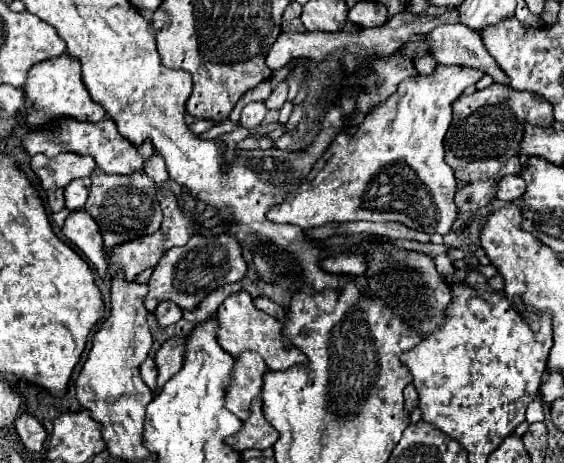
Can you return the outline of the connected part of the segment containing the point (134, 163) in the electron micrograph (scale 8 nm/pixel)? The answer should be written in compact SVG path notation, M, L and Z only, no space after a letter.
M74 118L54 120L46 128L30 132L22 144L24 144L24 148L28 150L30 156L34 156L38 152L44 152L50 158L56 156L56 154L60 154L60 152L90 154L90 156L94 156L98 168L104 170L106 174L132 174L136 170L144 170L144 164L156 154L152 144L134 146L126 138L122 138L120 132L118 132L118 128L116 128L116 124L110 118L106 118L106 120L98 122L98 124L78 122Z

